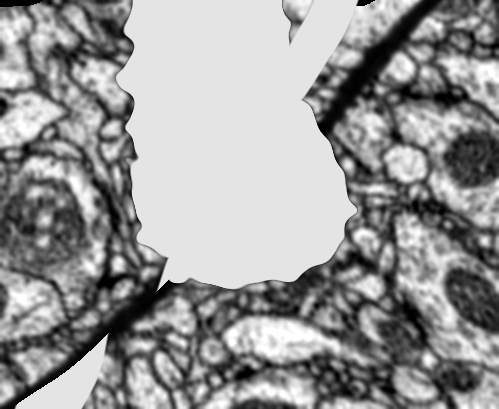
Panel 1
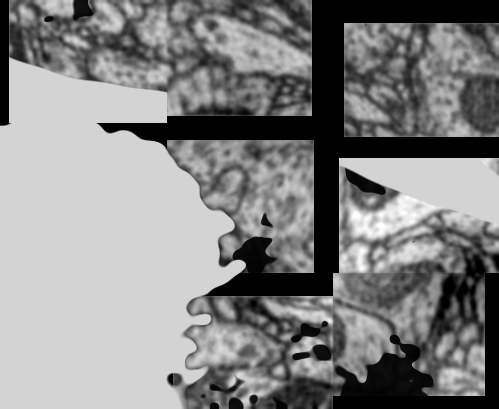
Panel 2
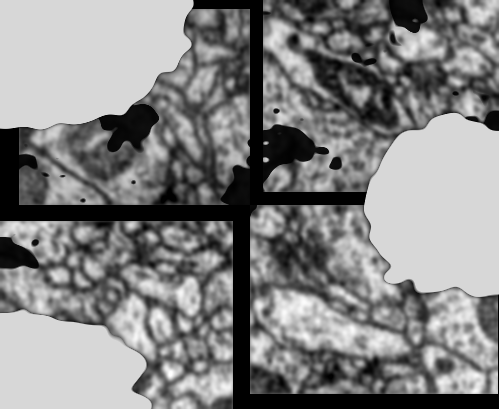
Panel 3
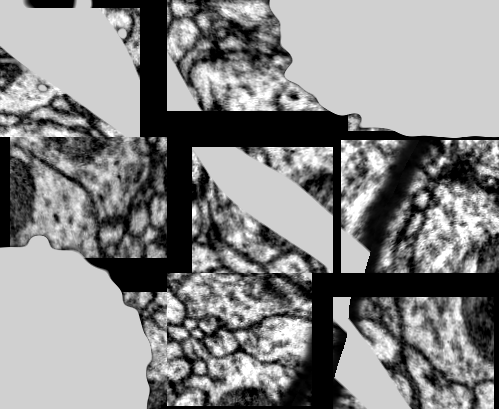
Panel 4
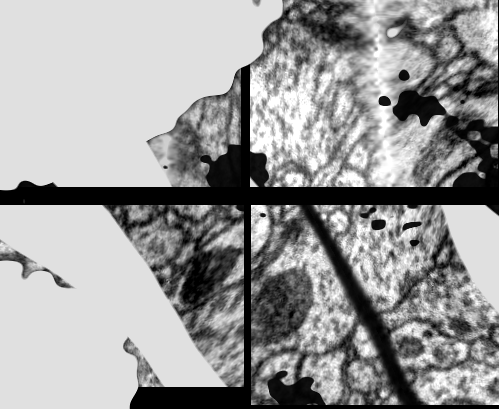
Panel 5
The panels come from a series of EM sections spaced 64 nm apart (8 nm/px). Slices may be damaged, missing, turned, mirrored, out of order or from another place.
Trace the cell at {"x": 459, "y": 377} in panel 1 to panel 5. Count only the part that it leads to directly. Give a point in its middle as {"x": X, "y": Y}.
{"x": 323, "y": 379}

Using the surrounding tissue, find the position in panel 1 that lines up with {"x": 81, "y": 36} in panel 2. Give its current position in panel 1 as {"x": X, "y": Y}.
{"x": 374, "y": 90}

